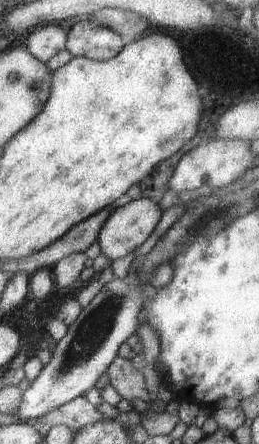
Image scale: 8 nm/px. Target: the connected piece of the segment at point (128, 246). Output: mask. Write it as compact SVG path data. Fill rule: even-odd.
M141 196L115 208L97 232L100 253L114 260L133 252L149 237L161 213L155 200Z

